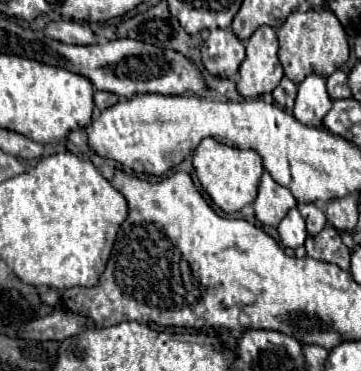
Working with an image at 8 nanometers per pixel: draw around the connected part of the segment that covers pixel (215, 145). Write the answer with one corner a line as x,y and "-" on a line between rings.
205,138
193,152
193,166
203,190
223,212
239,212
243,206
251,204
257,198
263,162
255,150
239,150
221,144
215,138

